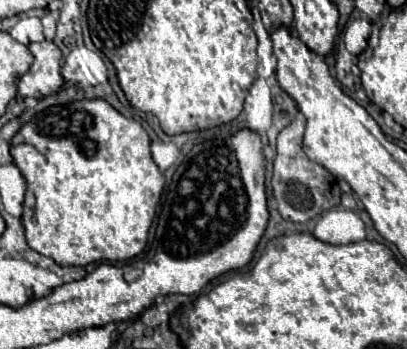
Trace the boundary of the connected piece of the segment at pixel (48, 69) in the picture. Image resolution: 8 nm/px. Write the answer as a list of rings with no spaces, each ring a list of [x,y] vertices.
[[[50,40],[32,42],[28,44],[28,48],[34,56],[34,62],[30,70],[18,80],[18,92],[22,96],[34,98],[44,98],[58,92],[64,84],[64,78],[60,74],[60,48]]]

